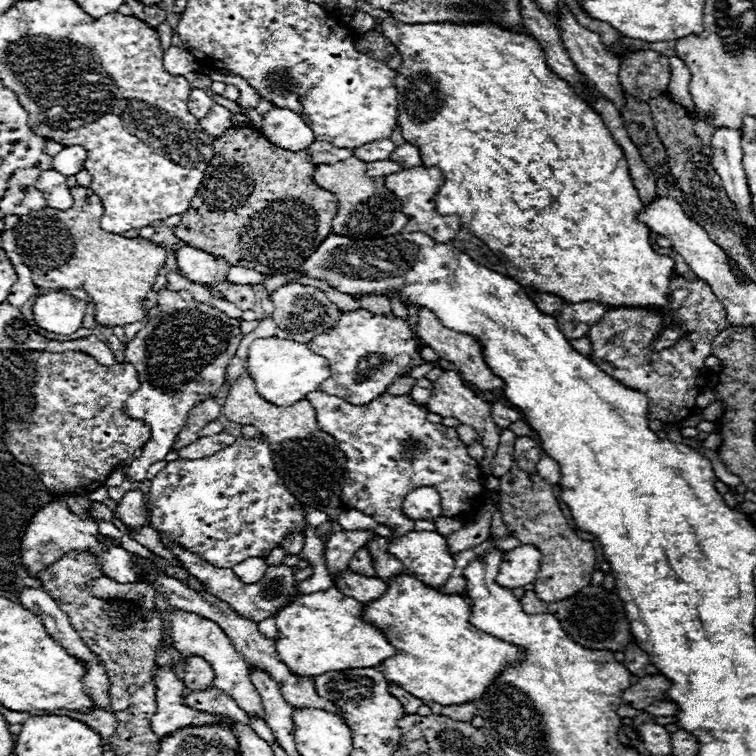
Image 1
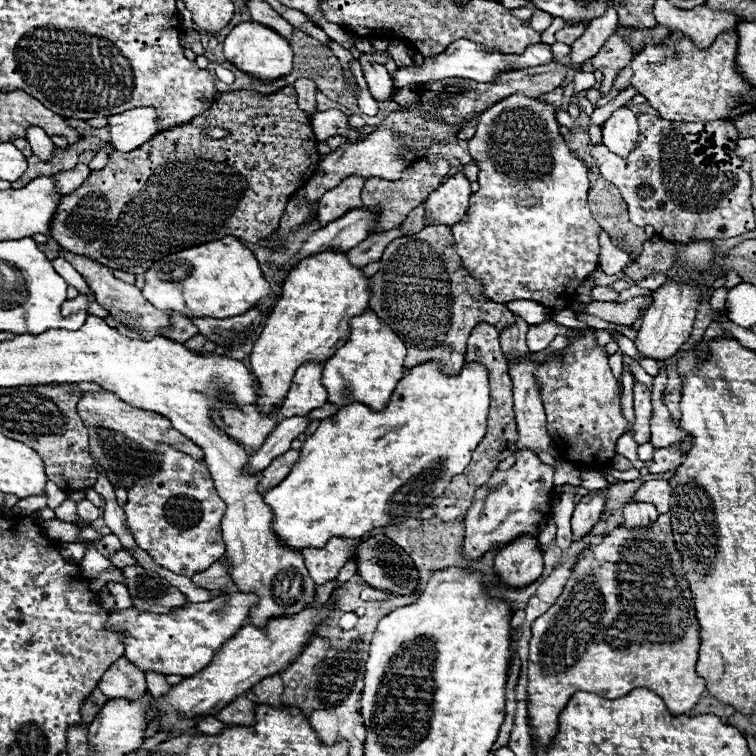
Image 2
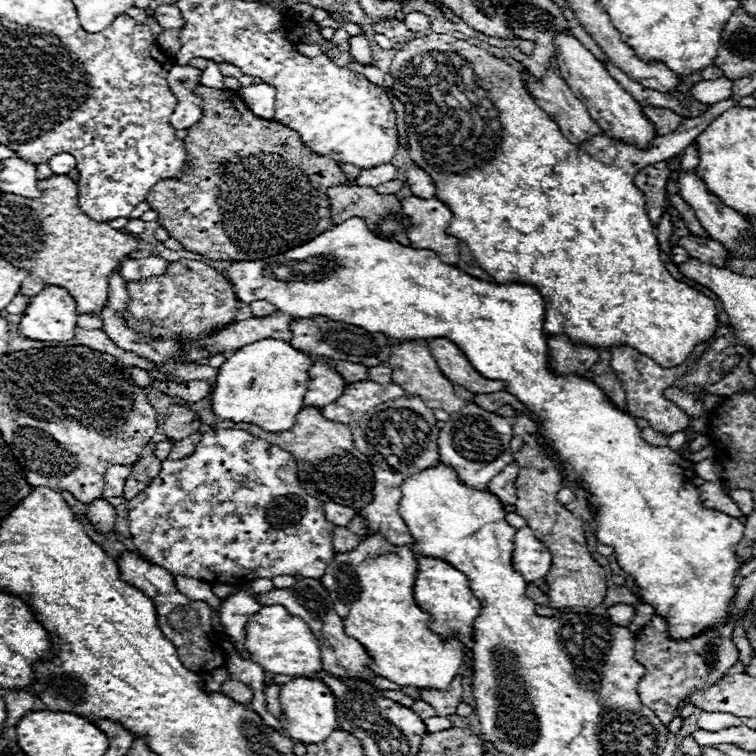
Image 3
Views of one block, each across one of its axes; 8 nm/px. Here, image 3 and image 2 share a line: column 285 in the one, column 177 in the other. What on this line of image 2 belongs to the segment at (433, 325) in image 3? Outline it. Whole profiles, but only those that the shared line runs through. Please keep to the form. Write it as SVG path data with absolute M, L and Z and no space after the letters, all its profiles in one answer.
M226 236L222 240L214 240L196 248L176 252L172 256L164 256L164 260L158 260L156 264L152 264L152 268L144 276L146 276L146 284L142 288L142 294L148 298L148 302L164 312L174 310L184 316L232 318L232 316L246 314L262 298L270 296L270 284L264 278L258 260L254 258L252 250L248 250L236 236Z

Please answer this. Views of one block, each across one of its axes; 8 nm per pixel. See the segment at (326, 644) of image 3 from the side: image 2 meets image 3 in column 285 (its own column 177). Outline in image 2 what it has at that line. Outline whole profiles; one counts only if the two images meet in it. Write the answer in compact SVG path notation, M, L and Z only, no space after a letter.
M126 566L122 568L122 574L136 610L170 612L172 608L186 604L186 596L178 588L170 586L164 578L150 570L140 566Z

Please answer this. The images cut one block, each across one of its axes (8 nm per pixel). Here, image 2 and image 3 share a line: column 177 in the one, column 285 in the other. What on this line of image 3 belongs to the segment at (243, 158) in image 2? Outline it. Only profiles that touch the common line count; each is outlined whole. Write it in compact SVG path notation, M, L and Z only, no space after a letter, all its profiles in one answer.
M196 86L196 94L204 100L204 106L202 118L188 128L184 140L190 152L190 168L180 180L162 180L162 184L156 184L146 198L150 208L158 212L158 224L170 238L176 238L186 250L210 260L260 260L302 246L334 226L326 190L346 182L338 162L310 152L298 132L280 122L256 118L238 92Z

